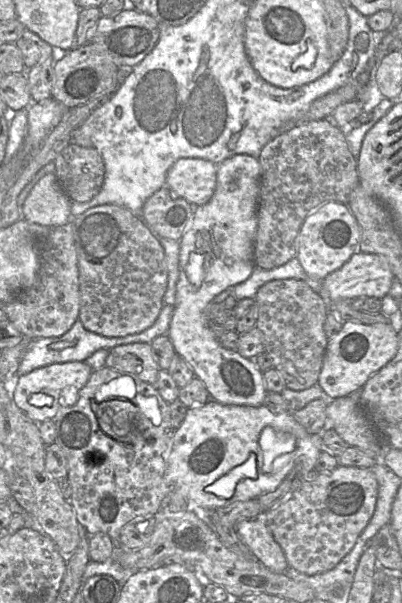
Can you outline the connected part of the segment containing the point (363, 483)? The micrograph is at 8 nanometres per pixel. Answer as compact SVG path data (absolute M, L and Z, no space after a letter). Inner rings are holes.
M338 465L332 471L309 472L301 478L304 484L288 497L281 497L259 514L274 540L282 548L287 565L297 572L314 576L336 567L352 550L358 537L370 521L376 507L378 482L371 468Z

